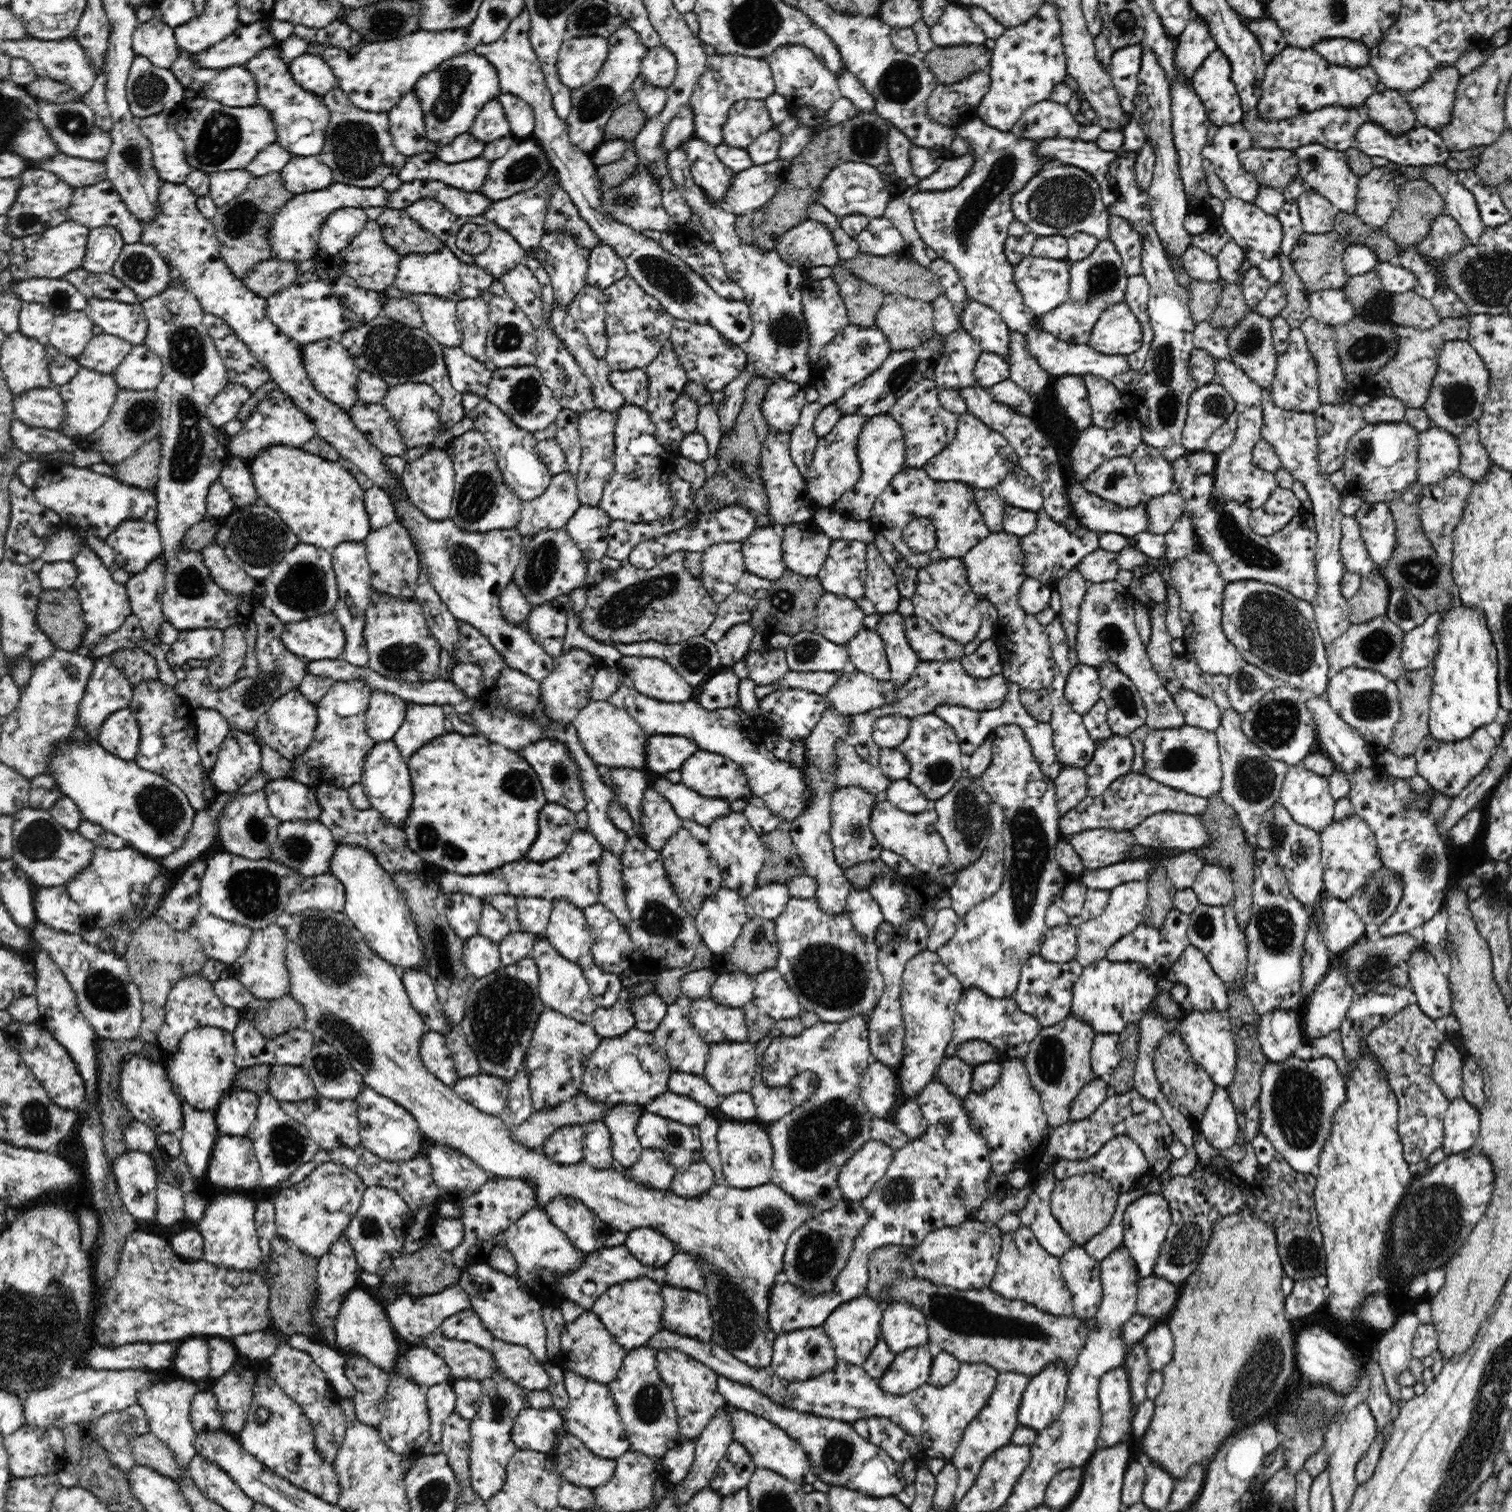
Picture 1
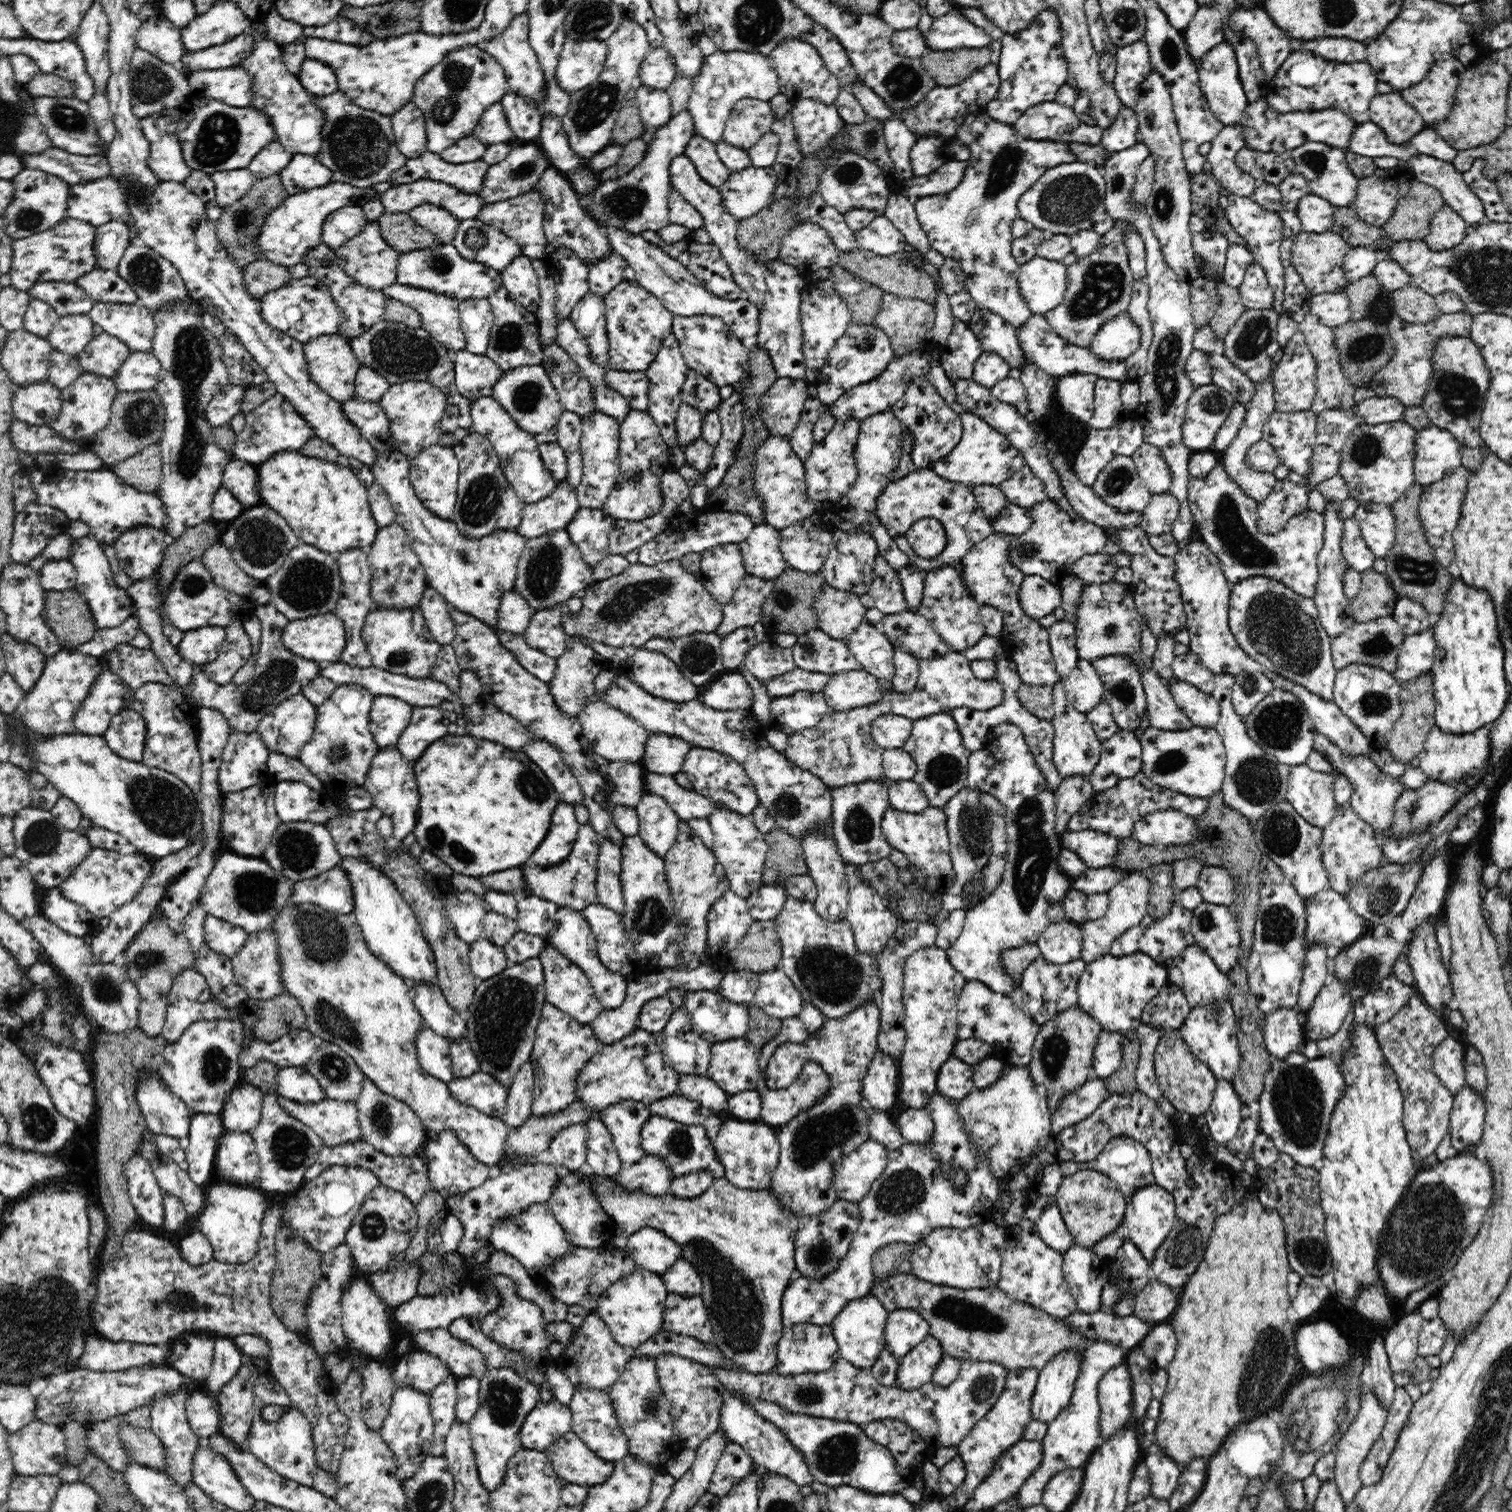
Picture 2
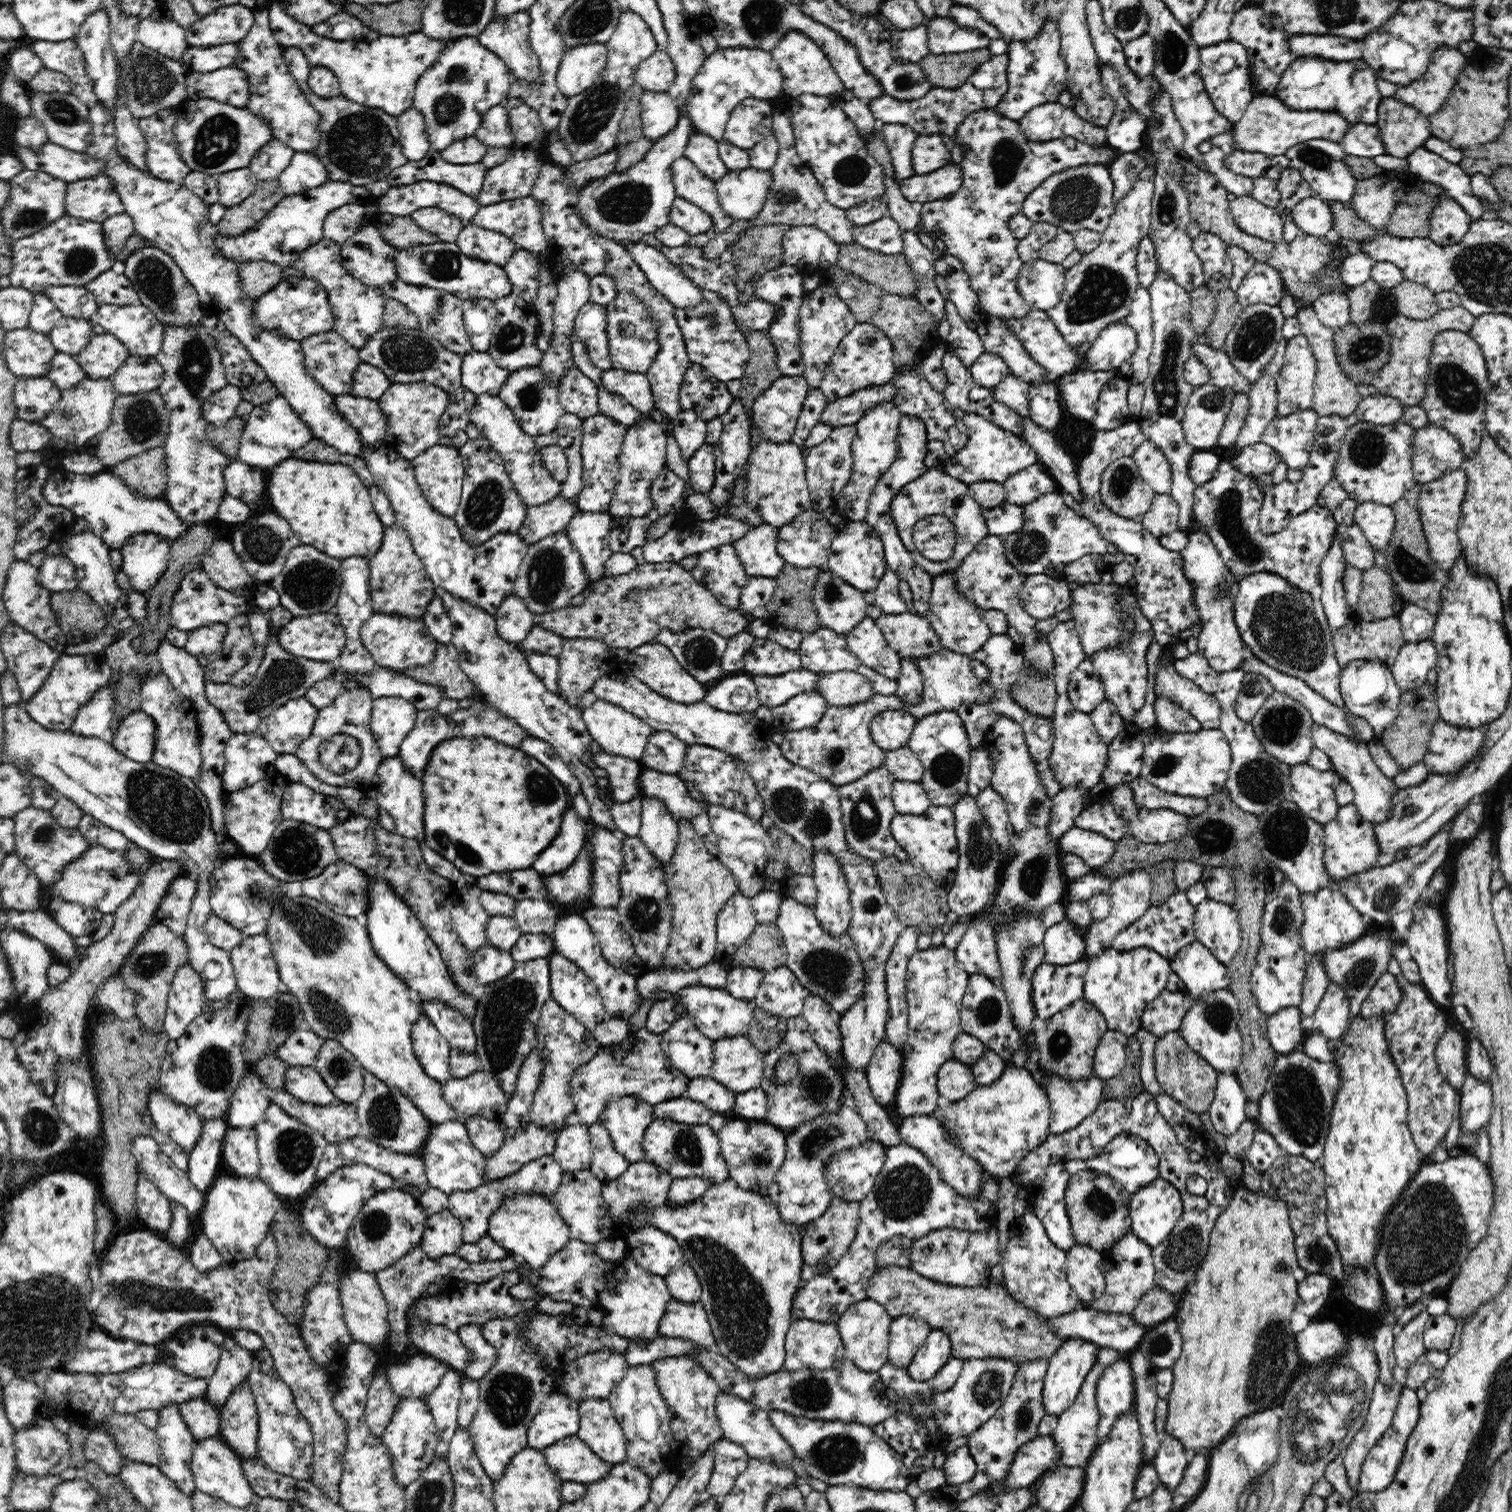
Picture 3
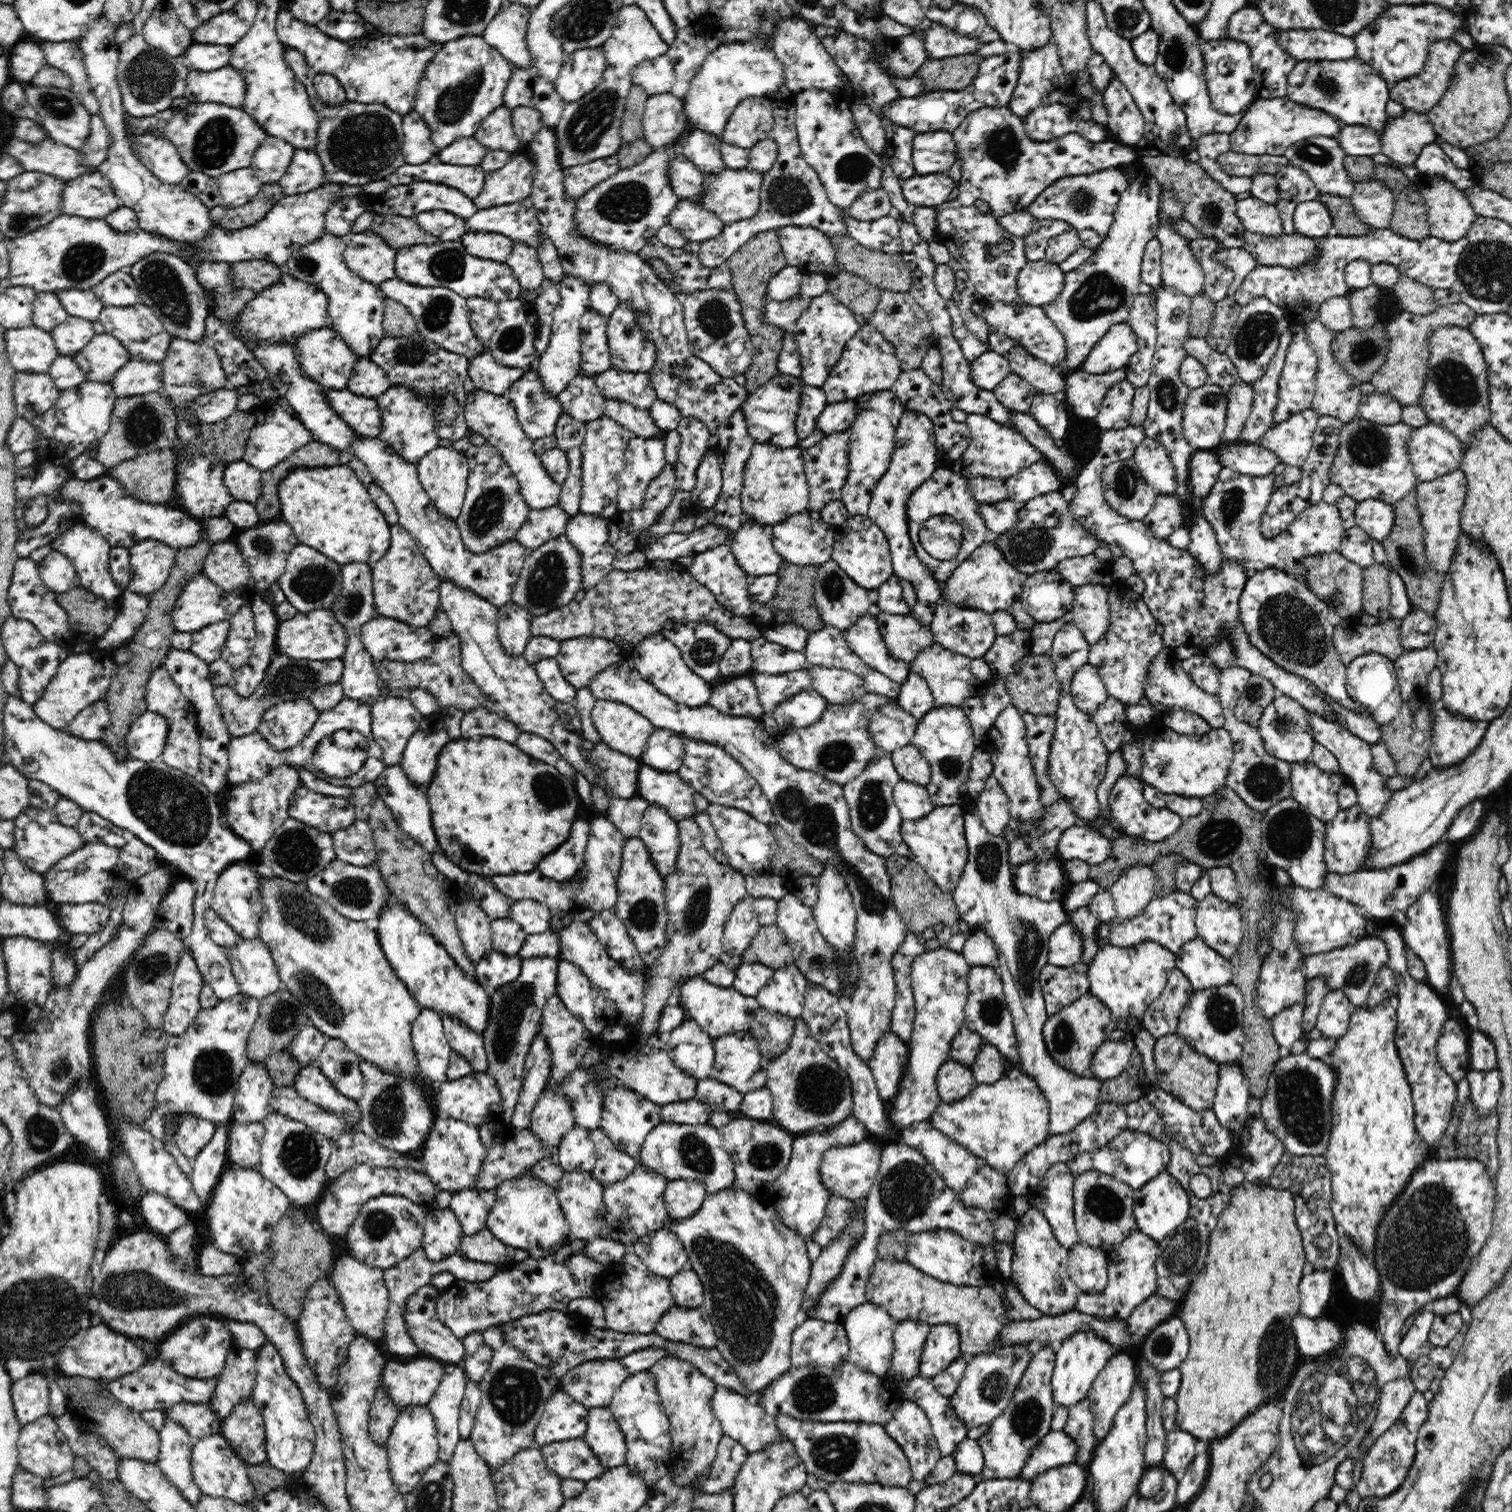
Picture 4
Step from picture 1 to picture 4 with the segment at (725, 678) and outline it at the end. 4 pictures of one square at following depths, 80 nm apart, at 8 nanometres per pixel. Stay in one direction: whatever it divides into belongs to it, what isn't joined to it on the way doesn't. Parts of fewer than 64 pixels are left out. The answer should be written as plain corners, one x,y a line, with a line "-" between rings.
750,673
731,676
728,682
713,688
707,704
732,716
748,716
760,719
764,713

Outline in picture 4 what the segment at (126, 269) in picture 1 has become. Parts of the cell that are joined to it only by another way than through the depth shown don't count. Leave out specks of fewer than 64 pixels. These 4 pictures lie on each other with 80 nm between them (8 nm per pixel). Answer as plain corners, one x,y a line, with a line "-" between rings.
168,253
148,254
132,264
127,272
136,284
141,303
148,306
171,336
196,342
205,336
205,321
211,314
205,291
199,286
193,268
180,257

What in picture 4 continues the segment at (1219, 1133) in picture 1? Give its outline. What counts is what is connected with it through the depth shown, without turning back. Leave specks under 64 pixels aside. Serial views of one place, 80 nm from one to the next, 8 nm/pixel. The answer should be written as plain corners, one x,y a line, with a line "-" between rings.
1238,1064
1219,1067
1218,1078
1211,1109
1220,1125
1234,1132
1247,1124
1250,1118
1248,1100
1252,1096

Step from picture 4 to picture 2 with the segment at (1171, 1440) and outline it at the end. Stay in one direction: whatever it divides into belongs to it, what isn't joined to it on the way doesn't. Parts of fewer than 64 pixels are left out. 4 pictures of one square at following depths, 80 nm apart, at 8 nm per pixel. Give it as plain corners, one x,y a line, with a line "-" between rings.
1154,1444
1142,1449
1141,1462
1148,1467
1150,1473
1151,1488
1148,1495
1168,1501
1178,1487
1180,1467
1174,1463
1172,1457
1164,1455
1162,1449
1158,1449

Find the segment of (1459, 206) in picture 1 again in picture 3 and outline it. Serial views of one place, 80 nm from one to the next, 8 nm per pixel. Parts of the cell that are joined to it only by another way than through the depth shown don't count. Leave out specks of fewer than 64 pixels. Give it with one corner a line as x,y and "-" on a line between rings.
1424,147
1416,148
1406,159
1408,161
1407,170
1414,182
1426,181
1440,187
1448,197
1452,197
1458,205
1462,206
1464,213
1468,214
1472,221
1494,219
1494,214
1485,211
1482,199
1473,193
1470,186
1470,177
1462,171
1460,165
1448,162
1446,159
1439,157
1438,154
1424,149

